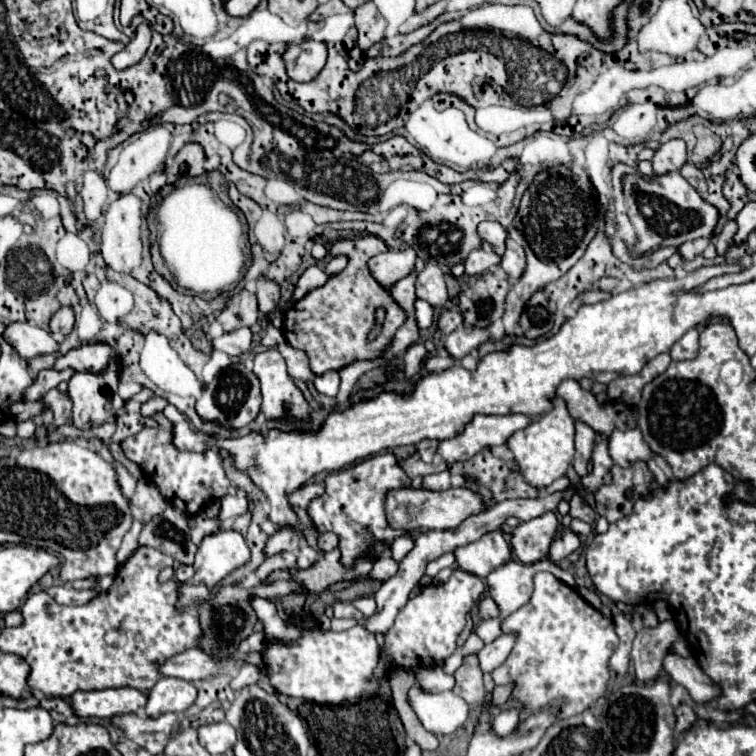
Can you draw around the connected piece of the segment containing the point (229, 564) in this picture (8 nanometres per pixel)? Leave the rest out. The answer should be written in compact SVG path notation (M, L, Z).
M218 528L214 534L204 536L198 544L194 560L194 582L204 582L212 588L216 582L226 578L234 568L250 560L250 548L244 536L236 530Z

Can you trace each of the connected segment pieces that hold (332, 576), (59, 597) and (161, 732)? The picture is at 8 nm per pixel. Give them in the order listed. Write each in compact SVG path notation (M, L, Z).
M334 548L332 552L326 552L316 566L308 568L308 570L292 570L296 580L300 580L304 584L304 588L308 592L324 592L328 590L332 584L338 582L346 582L346 580L354 580L358 576L364 576L372 570L374 564L374 556L372 560L356 560L356 564L352 564L352 568L344 568L344 564L340 564L340 548Z
M72 584L50 586L46 592L48 592L58 604L68 604L68 606L84 605L97 596L94 590L76 590L76 588L72 588Z
M128 712L124 716L110 718L124 734L126 740L134 742L138 748L148 750L150 754L158 754L164 750L168 736L178 728L178 716L172 712L160 714L158 718L142 716L136 712Z

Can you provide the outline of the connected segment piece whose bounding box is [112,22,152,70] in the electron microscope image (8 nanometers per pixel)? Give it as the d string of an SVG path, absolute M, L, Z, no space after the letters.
M146 22L140 24L136 30L136 36L126 44L126 48L122 52L118 52L116 56L112 56L112 66L118 70L124 70L124 68L140 62L150 46L150 36L152 36L150 26Z

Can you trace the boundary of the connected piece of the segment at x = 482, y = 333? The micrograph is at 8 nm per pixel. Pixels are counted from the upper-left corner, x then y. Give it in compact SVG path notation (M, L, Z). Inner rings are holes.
M460 326L452 334L448 334L448 338L444 338L442 344L444 344L444 350L448 352L450 358L460 360L462 356L466 356L468 352L472 352L474 348L478 348L486 340L488 340L488 330Z

